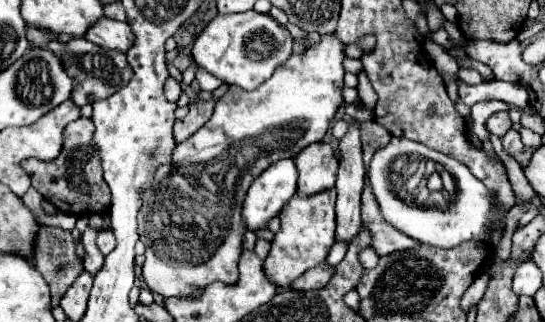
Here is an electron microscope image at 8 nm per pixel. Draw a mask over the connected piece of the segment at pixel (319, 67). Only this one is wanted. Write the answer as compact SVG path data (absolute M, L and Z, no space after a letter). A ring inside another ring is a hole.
M322 35L320 41L312 47L306 47L306 51L302 55L290 55L288 63L284 63L282 67L278 67L274 71L274 75L270 79L266 79L264 83L260 83L256 89L252 91L246 91L246 89L240 89L236 85L232 85L216 103L214 107L214 115L210 117L210 121L198 129L192 137L188 137L186 141L178 143L174 153L172 153L172 161L170 165L164 165L164 167L158 167L158 173L152 181L152 193L150 189L142 191L142 207L138 211L138 233L140 233L140 241L146 245L146 253L144 253L144 267L142 267L142 277L146 281L146 285L150 287L152 293L158 293L162 297L182 297L182 299L196 299L198 295L202 295L204 287L208 287L210 283L214 281L222 281L222 283L228 283L228 285L234 285L238 281L238 259L242 255L242 239L244 239L244 233L246 233L246 223L242 219L242 203L244 203L244 197L246 197L246 191L248 187L252 185L252 181L264 171L268 169L272 163L276 163L278 159L284 159L284 157L294 157L298 151L302 151L304 147L316 143L316 141L322 141L324 135L328 133L330 129L330 123L334 119L334 115L338 113L338 107L342 105L342 83L336 81L336 79L344 79L344 43L336 37L336 35Z

